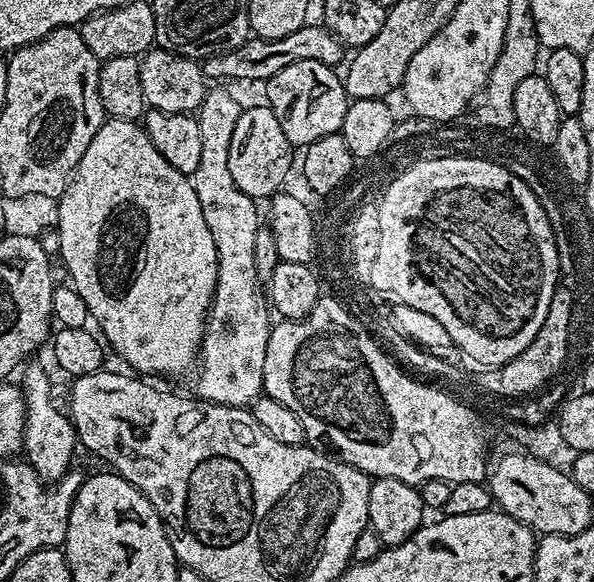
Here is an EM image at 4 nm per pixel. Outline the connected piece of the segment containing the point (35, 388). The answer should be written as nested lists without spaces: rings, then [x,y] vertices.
[[[30,362],[24,368],[25,376],[19,380],[21,395],[25,398],[25,442],[23,444],[23,459],[30,467],[35,469],[35,473],[41,478],[41,482],[46,485],[58,483],[63,476],[69,474],[74,466],[73,454],[79,451],[77,442],[77,430],[73,428],[73,423],[64,410],[61,411],[53,404],[53,387],[49,384],[49,375],[39,364]]]

